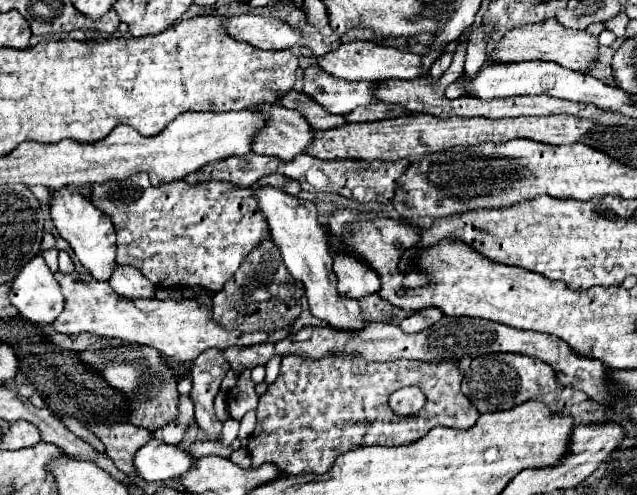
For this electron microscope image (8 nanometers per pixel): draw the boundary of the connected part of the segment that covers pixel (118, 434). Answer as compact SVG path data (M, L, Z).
M112 423L112 427L88 427L106 447L106 455L114 461L114 465L126 475L136 477L136 469L132 465L134 453L152 439L150 431L130 425L130 423Z

